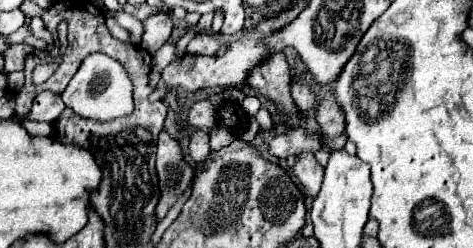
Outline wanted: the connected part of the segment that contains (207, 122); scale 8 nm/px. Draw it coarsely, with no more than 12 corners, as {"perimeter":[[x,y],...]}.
{"perimeter":[[208,99],[188,112],[187,125],[208,133],[216,110]]}

